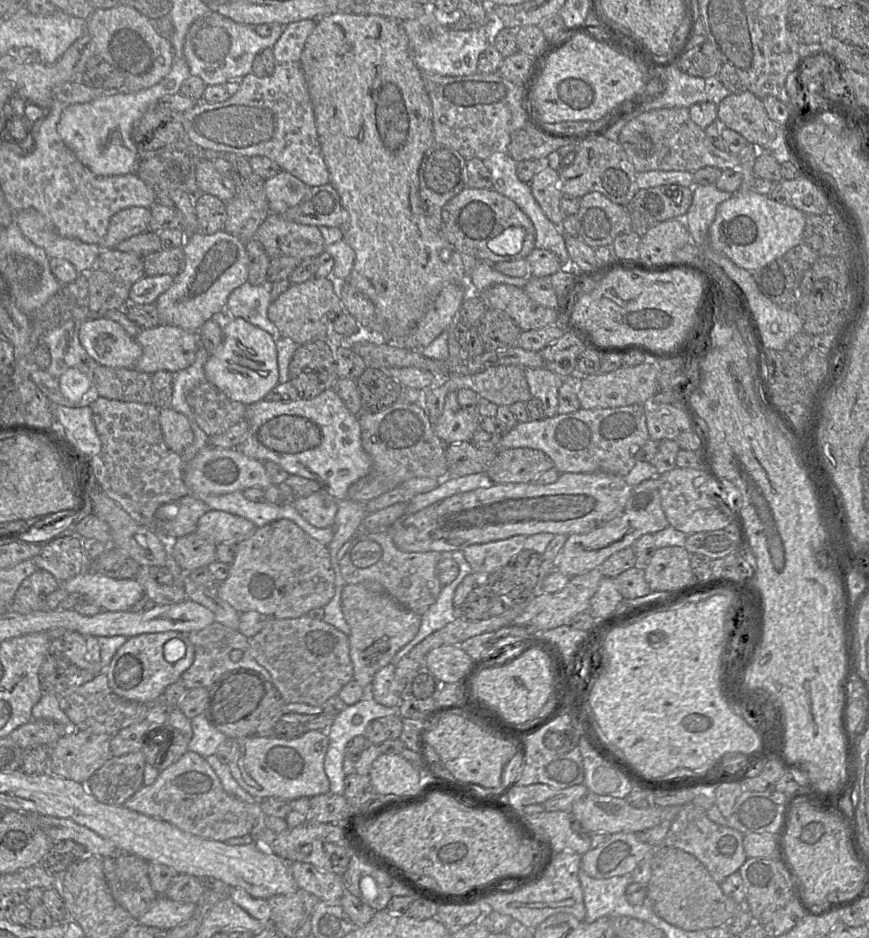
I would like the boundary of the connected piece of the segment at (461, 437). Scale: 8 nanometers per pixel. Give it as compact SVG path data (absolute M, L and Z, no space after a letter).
M457 391L447 394L444 409L434 421L435 434L447 445L470 442L480 428L481 418L465 411L457 400Z

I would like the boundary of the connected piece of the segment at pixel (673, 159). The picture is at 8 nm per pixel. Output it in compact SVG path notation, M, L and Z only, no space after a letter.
M673 107L644 112L630 120L620 131L618 143L623 147L636 172L651 170L690 171L712 166L721 170L738 169L739 158L728 150L716 148L705 134L704 129L695 124L689 116L689 108Z

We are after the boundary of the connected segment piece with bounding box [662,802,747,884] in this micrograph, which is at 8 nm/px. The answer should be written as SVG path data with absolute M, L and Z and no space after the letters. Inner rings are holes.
M691 802L673 806L682 806L682 810L672 821L662 845L681 849L694 856L705 866L718 884L733 873L739 872L740 867L747 860L743 848L743 834L731 826L722 826L712 822L706 815L707 810L694 806Z

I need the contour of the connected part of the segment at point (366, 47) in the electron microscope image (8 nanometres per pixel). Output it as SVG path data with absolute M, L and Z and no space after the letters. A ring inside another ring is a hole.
M348 11L333 13L318 19L313 32L305 42L300 59L314 111L321 154L329 172L329 183L337 191L344 212L344 221L340 226L343 233L342 239L355 252L354 265L347 282L373 302L377 311L387 323L392 337L401 338L416 326L444 286L456 284L461 287L469 287L469 260L450 244L439 231L434 231L427 225L420 205L418 169L424 153L435 143L432 106L424 87L421 71L412 59L408 37L401 26L401 22L379 15L356 15Z

